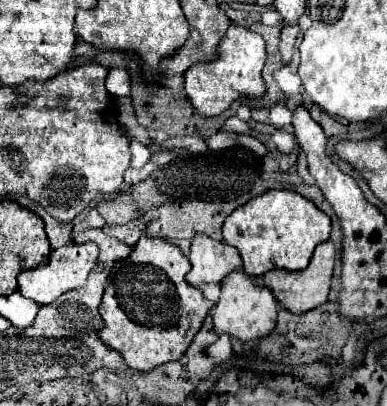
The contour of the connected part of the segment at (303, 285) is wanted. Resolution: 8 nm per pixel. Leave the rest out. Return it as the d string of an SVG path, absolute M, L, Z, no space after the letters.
M333 241L319 243L311 263L303 271L287 271L287 269L273 269L263 275L263 283L273 291L275 299L287 307L291 313L305 313L309 309L315 309L323 305L329 299L331 291L331 279L333 279L333 267L335 267L335 245Z

